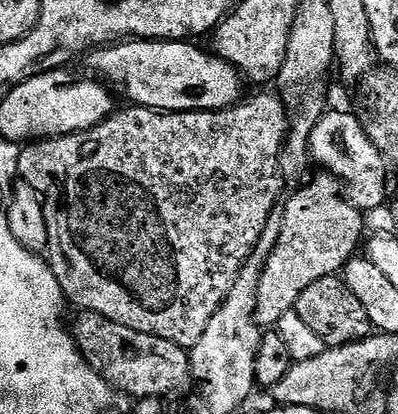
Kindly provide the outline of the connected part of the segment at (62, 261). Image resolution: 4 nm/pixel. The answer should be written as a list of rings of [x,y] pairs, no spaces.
[[[267,90],[260,92],[263,92],[260,96],[248,95],[242,102],[219,112],[154,112],[152,108],[126,106],[120,112],[119,109],[112,111],[107,119],[89,130],[31,142],[20,151],[19,176],[22,183],[33,186],[43,199],[45,226],[49,226],[47,252],[51,269],[64,296],[72,305],[76,304],[76,309],[96,312],[113,322],[121,322],[121,326],[129,326],[129,330],[141,330],[141,334],[169,338],[169,342],[177,342],[177,346],[188,350],[201,342],[201,334],[205,334],[209,318],[217,314],[229,290],[233,290],[237,274],[251,257],[251,251],[257,246],[269,218],[280,203],[279,155],[287,141],[289,113],[278,95],[270,96]]]

